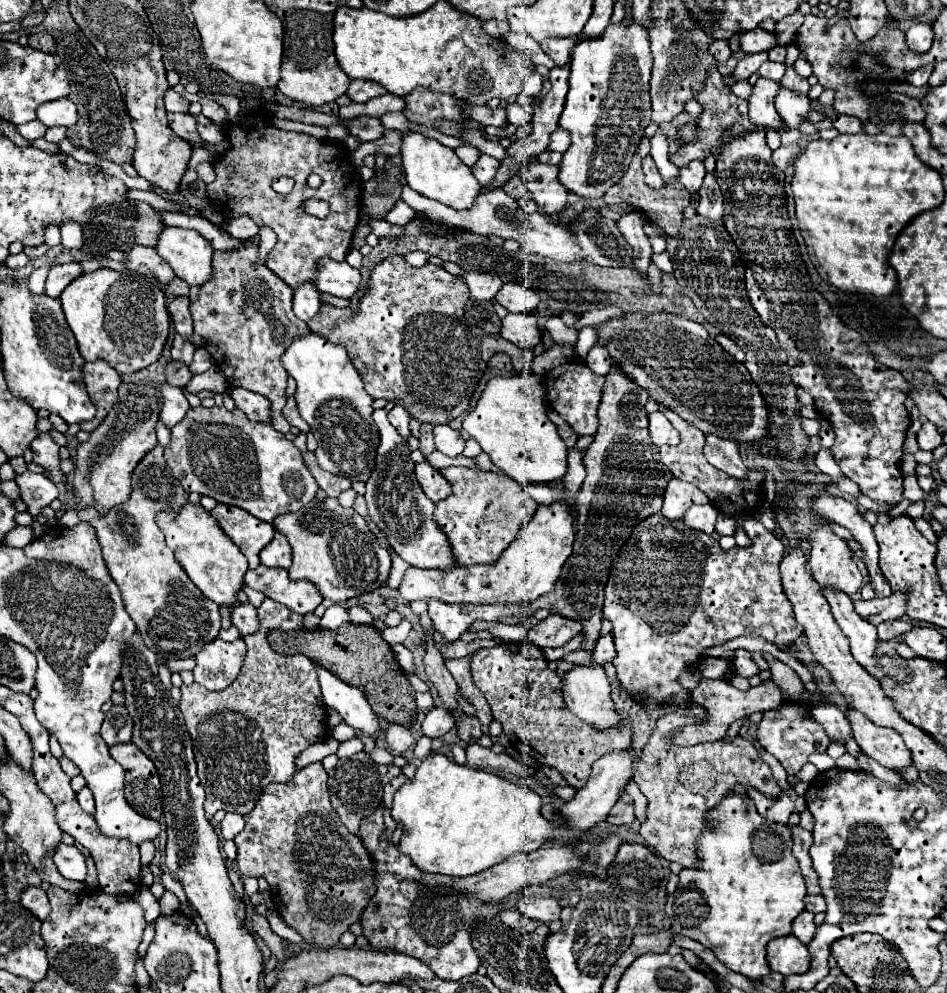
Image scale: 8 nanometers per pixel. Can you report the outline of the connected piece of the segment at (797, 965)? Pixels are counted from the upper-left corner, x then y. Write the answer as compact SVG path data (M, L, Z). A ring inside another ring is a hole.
M790 934L768 942L768 964L782 976L804 974L810 968L810 954L806 944Z

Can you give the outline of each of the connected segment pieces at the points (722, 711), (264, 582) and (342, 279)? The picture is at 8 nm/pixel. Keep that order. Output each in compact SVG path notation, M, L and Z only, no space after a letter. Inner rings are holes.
M702 678L700 684L692 690L692 694L694 694L694 702L708 708L708 718L702 720L702 724L698 724L694 728L686 728L686 732L682 732L682 736L674 736L674 744L698 744L702 740L718 740L718 736L726 734L726 730L732 722L746 718L752 712L774 710L782 704L782 696L784 696L784 692L780 690L778 684L774 684L774 680L764 680L760 686L750 688L748 692L740 692L724 678L716 678L716 680Z
M258 566L254 570L246 572L246 586L262 592L264 596L284 604L286 608L298 612L298 614L308 614L314 612L314 608L322 602L322 596L310 582L296 582L290 580L288 570L284 568L266 568Z
M322 258L318 262L318 278L314 284L320 292L330 292L332 296L350 300L362 288L362 276L348 262Z

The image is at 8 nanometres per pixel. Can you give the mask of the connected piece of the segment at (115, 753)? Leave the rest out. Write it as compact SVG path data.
M134 742L116 744L110 754L126 770L124 790L128 804L142 816L158 820L162 814L162 788L152 760Z

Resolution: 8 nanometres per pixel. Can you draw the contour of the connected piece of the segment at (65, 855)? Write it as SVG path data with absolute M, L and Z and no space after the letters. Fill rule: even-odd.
M60 844L54 854L54 864L64 878L82 882L86 876L86 858L82 856L82 852L76 846Z

